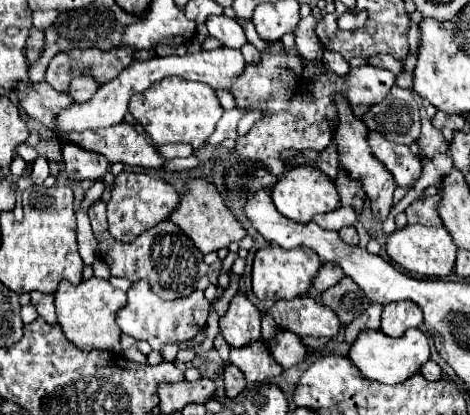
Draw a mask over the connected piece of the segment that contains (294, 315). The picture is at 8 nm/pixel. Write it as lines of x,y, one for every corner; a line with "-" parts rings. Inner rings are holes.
311,297
277,301
269,315
281,329
287,329
299,337
337,337
341,329
339,317
325,305
313,301

